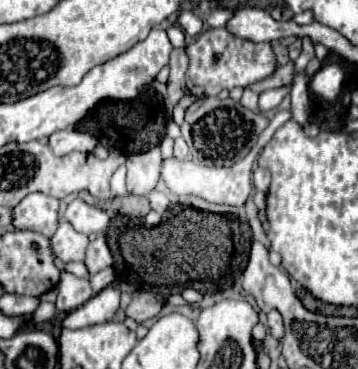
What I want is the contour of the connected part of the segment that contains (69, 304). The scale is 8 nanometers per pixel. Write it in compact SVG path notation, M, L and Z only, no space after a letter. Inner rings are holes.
M55 254L54 256L54 263L60 270L59 286L57 286L59 296L57 296L55 306L57 306L59 314L67 314L67 312L79 308L81 304L85 304L93 296L93 290L91 290L87 278L77 278L73 274L67 274L64 263Z

